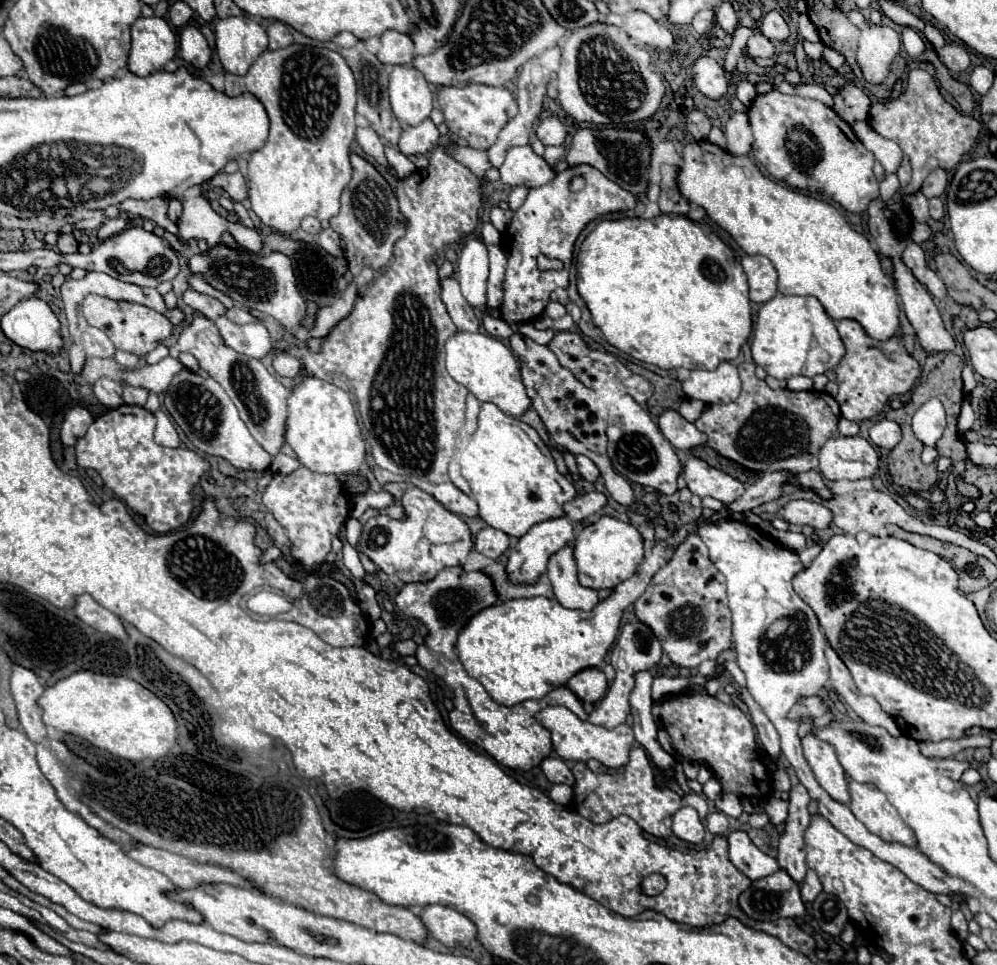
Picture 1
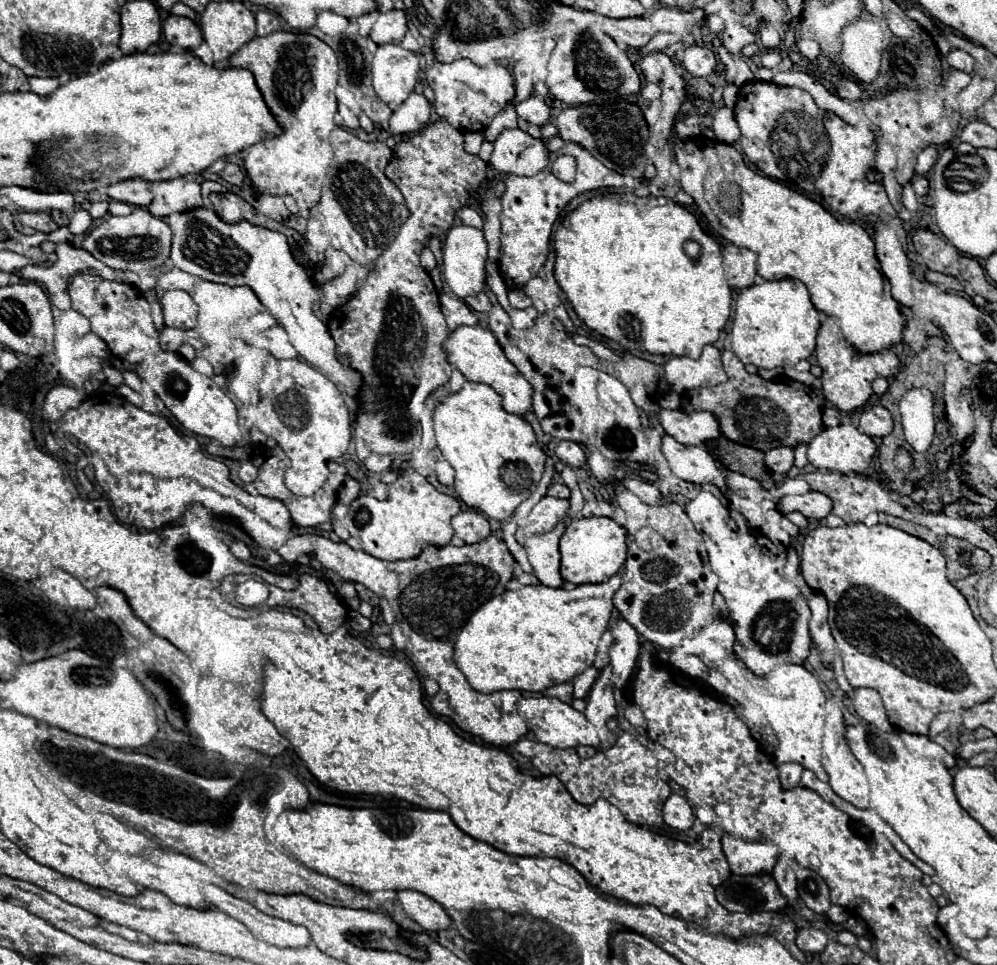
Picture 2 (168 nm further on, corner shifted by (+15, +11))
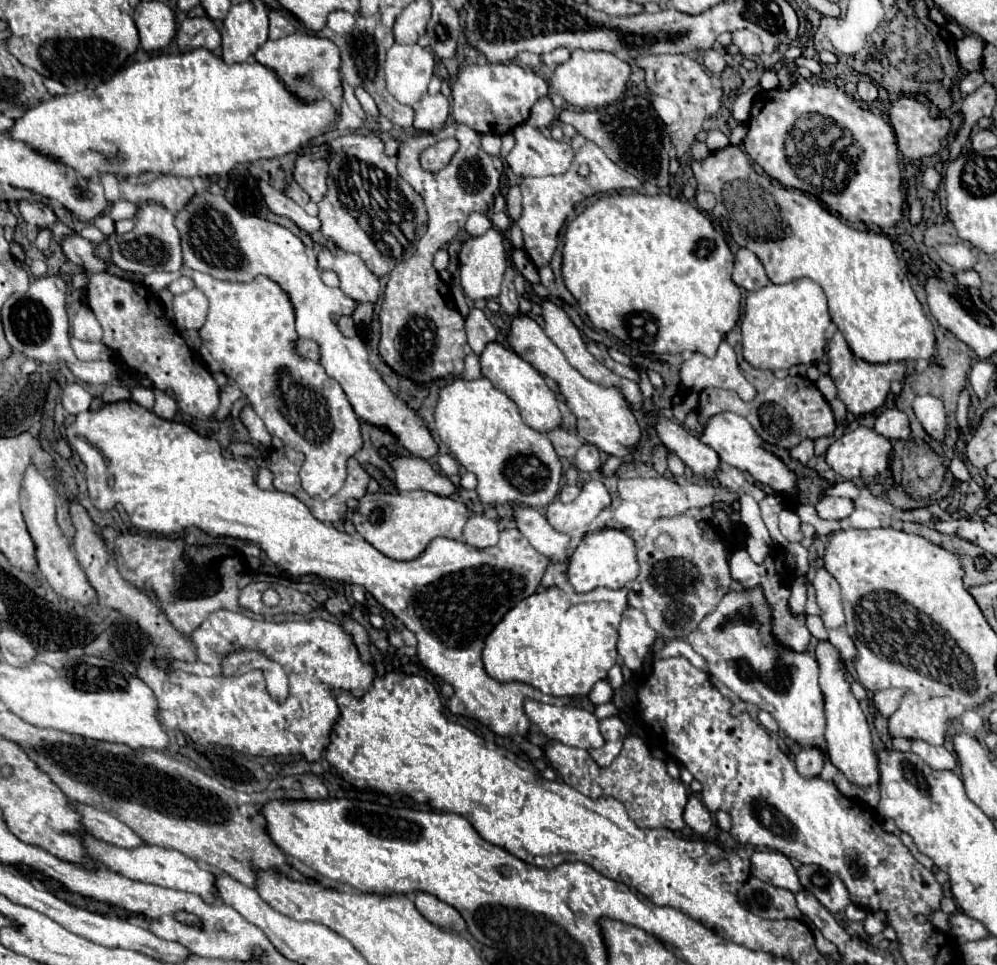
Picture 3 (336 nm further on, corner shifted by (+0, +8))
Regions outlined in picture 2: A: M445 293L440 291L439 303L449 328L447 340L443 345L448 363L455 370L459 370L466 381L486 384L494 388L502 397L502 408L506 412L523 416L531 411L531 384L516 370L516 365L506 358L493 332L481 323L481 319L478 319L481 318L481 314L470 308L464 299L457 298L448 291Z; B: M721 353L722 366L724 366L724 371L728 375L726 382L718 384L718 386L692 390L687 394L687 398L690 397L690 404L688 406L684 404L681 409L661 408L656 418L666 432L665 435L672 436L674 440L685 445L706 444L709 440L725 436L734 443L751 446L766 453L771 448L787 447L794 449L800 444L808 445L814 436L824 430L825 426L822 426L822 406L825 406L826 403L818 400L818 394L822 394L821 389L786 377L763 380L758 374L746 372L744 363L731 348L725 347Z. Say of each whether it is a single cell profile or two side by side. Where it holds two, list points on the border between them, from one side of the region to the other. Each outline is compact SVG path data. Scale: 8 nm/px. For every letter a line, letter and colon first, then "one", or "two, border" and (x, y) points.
A: two, border (480, 323), (459, 325), (449, 331)
B: two, border (683, 409), (688, 411), (709, 411), (718, 421), (721, 435)

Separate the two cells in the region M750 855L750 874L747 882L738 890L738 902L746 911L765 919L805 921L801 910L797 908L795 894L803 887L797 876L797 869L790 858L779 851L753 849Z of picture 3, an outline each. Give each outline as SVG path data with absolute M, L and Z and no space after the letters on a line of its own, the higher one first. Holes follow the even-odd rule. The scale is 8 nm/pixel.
M753 849L750 855L750 874L764 883L788 889L792 893L802 891L803 887L797 876L797 869L790 858L779 851Z
M752 875L738 890L738 902L746 911L768 920L805 921L801 910L797 908L795 894L792 891L764 883Z

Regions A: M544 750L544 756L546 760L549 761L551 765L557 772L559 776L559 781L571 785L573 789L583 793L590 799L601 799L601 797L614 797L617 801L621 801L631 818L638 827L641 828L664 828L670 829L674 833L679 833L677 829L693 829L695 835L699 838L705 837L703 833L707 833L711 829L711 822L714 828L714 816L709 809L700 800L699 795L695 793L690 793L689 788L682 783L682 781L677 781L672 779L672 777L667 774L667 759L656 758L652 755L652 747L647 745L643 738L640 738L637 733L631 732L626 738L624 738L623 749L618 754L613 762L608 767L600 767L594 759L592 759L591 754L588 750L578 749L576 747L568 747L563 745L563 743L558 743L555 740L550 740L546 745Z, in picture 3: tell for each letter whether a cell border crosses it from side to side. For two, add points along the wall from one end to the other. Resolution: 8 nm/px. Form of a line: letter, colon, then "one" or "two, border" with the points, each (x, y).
A: two, border (689, 792), (682, 812), (682, 819), (687, 828)

